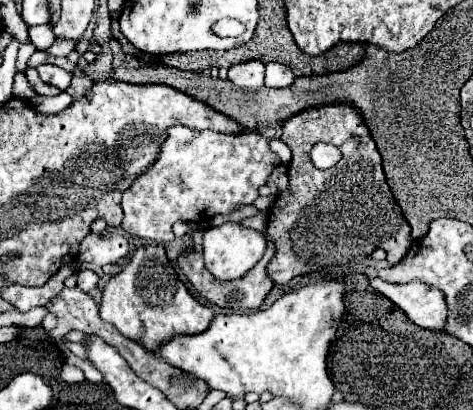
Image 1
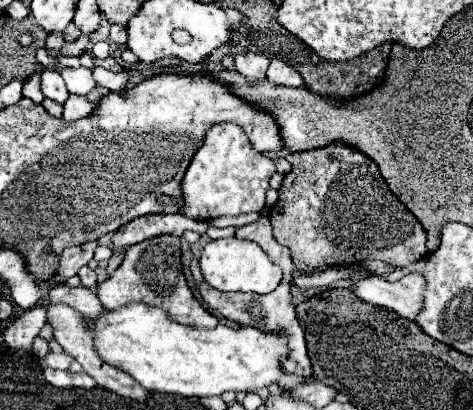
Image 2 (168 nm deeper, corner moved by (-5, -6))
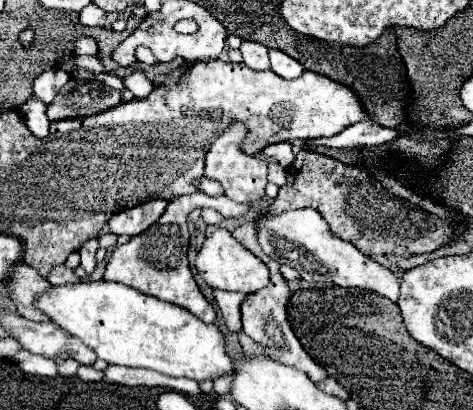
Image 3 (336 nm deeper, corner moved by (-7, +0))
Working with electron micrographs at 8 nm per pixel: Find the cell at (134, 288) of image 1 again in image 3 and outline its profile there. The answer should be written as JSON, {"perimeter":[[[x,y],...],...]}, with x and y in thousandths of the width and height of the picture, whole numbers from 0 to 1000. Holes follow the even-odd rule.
{"perimeter":[[[423,468],[381,478],[355,498],[355,512],[347,512],[347,522],[338,527],[338,541],[330,541],[330,551],[317,551],[313,561],[304,561],[304,571],[292,571],[288,580],[275,580],[275,590],[241,605],[241,615],[224,644],[224,659],[220,659],[220,683],[254,688],[283,707],[296,707],[300,717],[338,727],[347,737],[364,737],[381,751],[393,751],[410,771],[419,771],[427,785],[444,790],[444,785],[452,785],[457,761],[444,746],[444,737],[427,722],[419,693],[410,688],[402,649],[397,649],[397,629],[393,629],[397,576],[402,576],[397,551],[393,551],[393,527],[414,502],[452,507],[465,522],[486,527],[486,532],[516,527],[529,512],[529,498],[499,498],[478,478],[444,483]]]}

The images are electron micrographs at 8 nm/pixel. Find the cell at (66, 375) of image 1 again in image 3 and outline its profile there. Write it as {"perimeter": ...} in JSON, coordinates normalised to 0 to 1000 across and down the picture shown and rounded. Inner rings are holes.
{"perimeter":[[[42,854],[38,863],[30,863],[25,873],[51,907],[76,912],[76,917],[123,917],[118,902],[118,883],[106,873],[89,873],[80,863],[63,863],[55,854]]]}

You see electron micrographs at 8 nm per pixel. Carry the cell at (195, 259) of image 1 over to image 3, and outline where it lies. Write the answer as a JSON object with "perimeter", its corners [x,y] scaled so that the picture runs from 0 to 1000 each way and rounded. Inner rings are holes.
{"perimeter":[[[533,537],[520,541],[520,546],[512,546],[507,556],[499,556],[499,561],[490,566],[490,576],[495,576],[516,605],[524,605],[537,624],[550,629],[562,644],[571,663],[571,693],[567,693],[558,707],[545,707],[545,712],[537,712],[537,717],[524,717],[520,732],[512,737],[512,805],[516,805],[529,824],[537,824],[537,829],[558,849],[558,859],[562,859],[567,868],[575,868],[584,883],[605,888],[605,893],[622,893],[622,898],[630,898],[630,902],[643,902],[643,907],[655,917],[655,927],[660,927],[664,937],[672,937],[677,927],[689,922],[689,907],[685,907],[681,893],[672,893],[672,888],[647,863],[647,854],[638,849],[638,839],[630,834],[630,824],[622,820],[617,800],[613,800],[613,790],[609,790],[609,780],[605,780],[605,741],[609,741],[609,727],[613,727],[617,712],[613,712],[605,683],[596,678],[596,668],[592,668],[592,659],[588,659],[588,639],[579,639],[575,629],[564,624],[554,612],[554,605],[550,605],[550,595],[541,590],[541,566],[537,566],[537,541],[533,541]]]}

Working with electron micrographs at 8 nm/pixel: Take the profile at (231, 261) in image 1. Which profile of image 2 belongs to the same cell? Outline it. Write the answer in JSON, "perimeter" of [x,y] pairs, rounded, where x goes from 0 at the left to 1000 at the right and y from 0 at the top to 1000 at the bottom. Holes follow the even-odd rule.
{"perimeter":[[[469,580],[448,585],[431,600],[427,629],[423,629],[423,659],[431,668],[431,683],[474,712],[541,712],[541,717],[567,717],[575,712],[596,678],[596,659],[571,639],[571,629],[554,615],[554,605],[529,585],[507,580]]]}

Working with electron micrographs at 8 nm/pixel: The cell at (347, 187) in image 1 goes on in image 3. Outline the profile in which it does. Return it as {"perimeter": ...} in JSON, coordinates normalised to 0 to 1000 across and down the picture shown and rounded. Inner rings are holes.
{"perimeter":[[[638,366],[622,400],[609,410],[609,449],[592,459],[588,483],[579,488],[579,498],[571,502],[571,512],[562,522],[592,522],[592,517],[609,517],[609,512],[626,512],[626,507],[664,507],[672,512],[698,546],[698,561],[710,576],[723,576],[727,585],[740,585],[744,595],[757,600],[757,610],[765,610],[778,624],[875,624],[875,620],[896,620],[896,615],[918,615],[930,600],[943,600],[956,585],[956,551],[947,551],[947,541],[939,541],[930,527],[918,527],[901,512],[892,512],[888,502],[875,502],[871,493],[841,483],[825,468],[816,468],[816,459],[786,429],[786,444],[778,439],[778,420],[765,410],[744,410],[736,400],[723,400],[698,380],[685,376],[668,376],[660,366]]]}

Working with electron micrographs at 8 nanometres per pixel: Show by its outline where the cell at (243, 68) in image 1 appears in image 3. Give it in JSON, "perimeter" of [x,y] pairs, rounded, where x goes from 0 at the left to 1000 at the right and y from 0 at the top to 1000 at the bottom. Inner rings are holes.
{"perimeter":[[[516,98],[507,112],[507,127],[516,137],[516,156],[524,156],[537,171],[567,171],[571,151],[567,151],[567,117],[545,107],[545,102],[524,102]]]}

